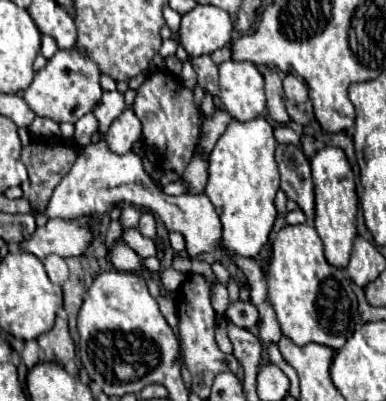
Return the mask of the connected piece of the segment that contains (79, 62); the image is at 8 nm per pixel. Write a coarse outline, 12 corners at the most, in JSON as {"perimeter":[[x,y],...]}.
{"perimeter":[[58,51],[24,91],[38,117],[76,123],[100,101],[100,71]]}

